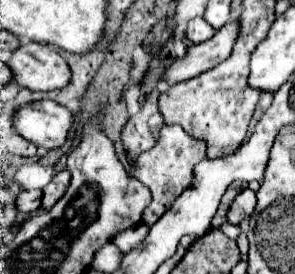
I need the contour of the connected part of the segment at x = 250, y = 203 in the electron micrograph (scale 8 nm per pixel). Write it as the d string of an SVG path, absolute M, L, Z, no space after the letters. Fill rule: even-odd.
M245 188L245 190L239 192L237 198L231 202L229 212L227 212L227 220L229 220L231 224L239 226L239 222L243 222L245 218L251 216L251 212L253 212L253 208L255 208L255 202L257 202L257 200L255 200L255 194L253 194L249 188Z

